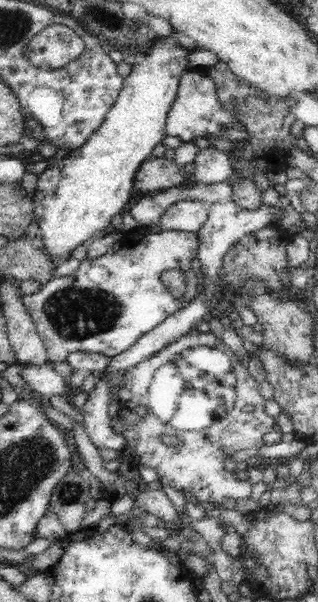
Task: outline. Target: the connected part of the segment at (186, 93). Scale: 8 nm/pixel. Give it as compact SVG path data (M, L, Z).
M204 69L187 70L183 72L178 85L178 94L171 104L166 119L164 134L179 137L183 142L191 142L195 137L223 134L223 127L231 125L237 129L244 129L245 125L238 117L231 115L220 103L214 81Z

